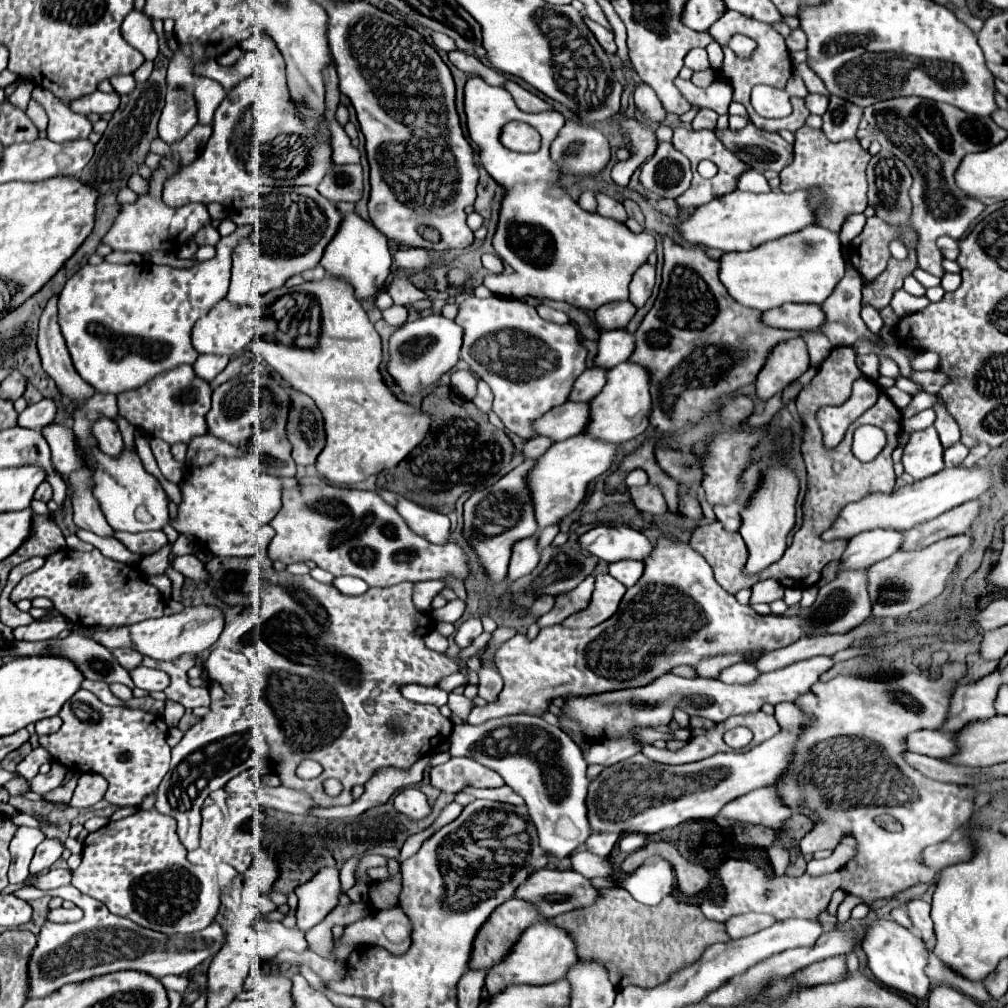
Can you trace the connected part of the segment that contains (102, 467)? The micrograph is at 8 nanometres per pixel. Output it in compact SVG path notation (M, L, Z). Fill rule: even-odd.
M100 449L94 451L96 461L96 473L94 473L94 497L100 501L100 509L108 521L108 525L114 531L128 531L128 533L142 533L142 531L158 531L168 523L168 497L158 483L156 477L152 477L140 457L134 451L124 449L118 459L104 455ZM144 509L148 521L140 521L138 513Z

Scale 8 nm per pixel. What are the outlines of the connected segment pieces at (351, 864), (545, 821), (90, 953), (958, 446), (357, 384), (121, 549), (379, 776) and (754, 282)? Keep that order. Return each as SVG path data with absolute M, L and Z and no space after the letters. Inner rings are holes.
M358 855L350 858L341 868L339 877L343 893L346 893L346 891L356 883L354 872L362 856L363 855Z
M512 715L502 719L492 719L484 725L454 725L450 737L452 757L470 757L478 763L498 771L508 787L514 787L518 795L526 801L530 809L530 817L536 825L542 849L552 857L568 857L574 849L582 847L590 837L590 823L586 815L586 793L590 779L586 777L586 759L580 747L558 727L546 723L534 715ZM516 725L536 725L544 733L542 753L540 755L506 755L506 757L490 757L482 753L482 741L490 735L490 731L498 727L516 727Z
M71 884L49 891L23 886L14 895L26 901L46 895L60 897L72 901L84 913L84 917L76 923L60 925L48 921L42 927L38 945L30 957L30 997L46 997L66 983L78 983L122 969L144 971L158 979L164 975L182 975L224 947L224 931L218 923L212 923L210 927L190 935L164 935L146 927L138 927L134 921L110 913L100 901L82 895Z
M954 443L944 451L944 463L946 467L958 467L966 459L966 455L968 455L968 447L964 447L962 443Z
M326 275L322 281L302 283L296 291L314 295L322 307L322 335L314 349L278 347L274 341L254 341L254 353L286 383L310 395L326 423L326 447L316 459L316 471L334 487L352 487L370 475L396 467L426 435L430 417L398 401L378 371L382 359L380 335L356 301L350 283Z
M78 531L76 533L78 537L82 537L84 541L90 541L92 545L96 545L98 549L102 549L102 555L106 555L106 557L110 557L110 559L116 559L118 563L130 563L130 565L136 565L138 563L138 555L134 555L134 553L130 553L120 541L116 541L116 539L102 539L102 537L96 537L96 535L86 535L84 531Z
M428 753L426 757L418 759L412 767L408 769L398 769L398 767L384 767L378 769L370 781L364 785L364 793L360 799L356 799L352 805L348 807L330 807L330 809L322 809L318 807L314 811L316 817L326 817L326 819L354 819L358 815L362 815L364 811L368 811L370 807L376 807L384 801L388 801L396 791L406 789L410 785L416 785L422 775L424 769L428 767L428 761L431 760L434 753Z
M812 225L798 233L768 241L748 253L726 253L720 259L720 281L728 293L746 307L768 311L782 303L822 305L844 277L840 235Z

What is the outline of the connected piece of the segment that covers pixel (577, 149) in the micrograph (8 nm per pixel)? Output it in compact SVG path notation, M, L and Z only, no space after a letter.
M568 119L550 147L550 157L570 175L600 173L610 161L610 145L596 127Z

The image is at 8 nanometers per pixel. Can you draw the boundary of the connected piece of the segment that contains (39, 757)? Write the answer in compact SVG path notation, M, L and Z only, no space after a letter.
M38 747L38 749L34 749L32 753L28 754L28 757L22 759L22 763L16 767L16 771L30 781L30 779L34 779L38 775L40 766L48 762L50 762L50 755L42 747Z

